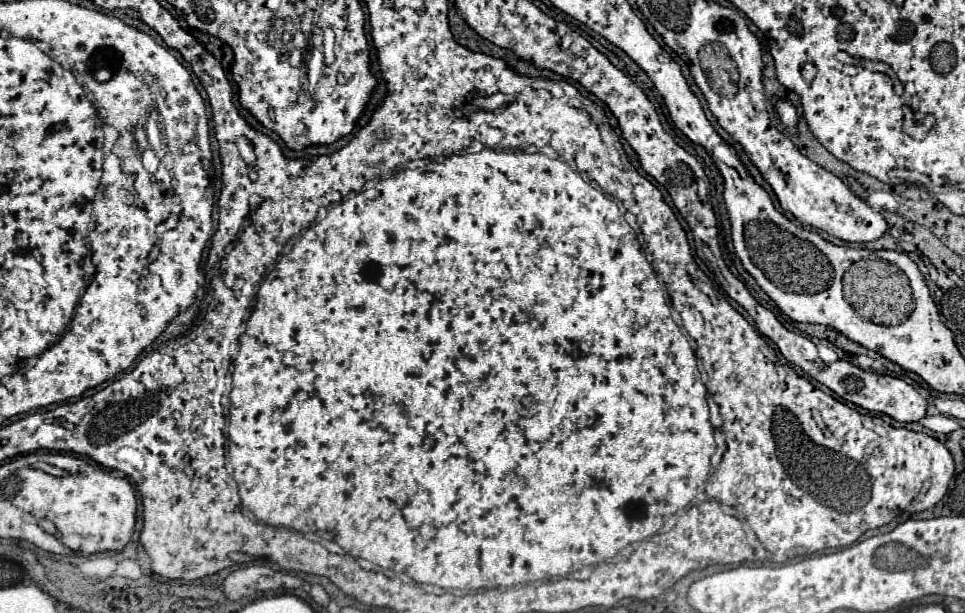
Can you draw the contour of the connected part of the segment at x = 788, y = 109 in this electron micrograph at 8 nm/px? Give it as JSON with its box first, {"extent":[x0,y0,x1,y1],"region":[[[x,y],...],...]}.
{"extent":[778,101,798,127],"region":[[[778,101],[778,109],[780,113],[780,119],[786,127],[796,127],[796,121],[798,121],[798,115],[796,115],[796,109],[792,107],[792,103],[788,101]]]}

